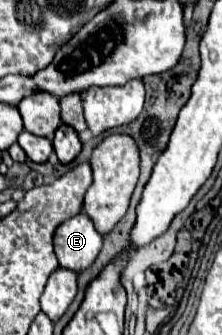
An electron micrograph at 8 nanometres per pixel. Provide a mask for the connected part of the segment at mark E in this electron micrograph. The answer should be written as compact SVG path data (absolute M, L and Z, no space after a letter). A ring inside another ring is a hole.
M80 212L64 220L54 234L54 252L60 266L80 272L88 268L102 248L102 234L94 228L94 222L86 212Z

